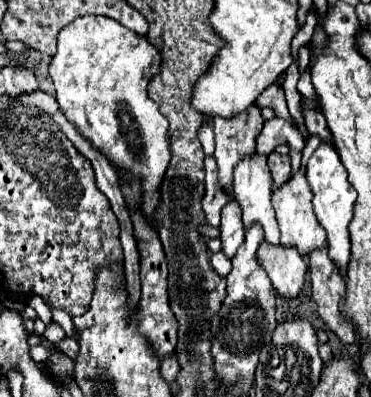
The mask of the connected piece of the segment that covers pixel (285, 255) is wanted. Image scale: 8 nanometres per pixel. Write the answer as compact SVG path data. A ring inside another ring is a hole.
M263 242L257 250L257 258L267 276L271 278L279 296L293 300L301 294L307 262L297 254L295 248L269 246Z

